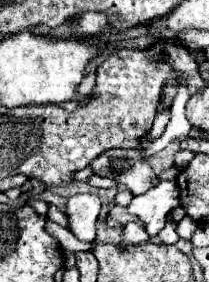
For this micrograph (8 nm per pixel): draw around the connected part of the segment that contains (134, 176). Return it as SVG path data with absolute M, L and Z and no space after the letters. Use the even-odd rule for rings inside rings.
M144 136L132 150L106 150L90 166L98 176L106 176L116 180L118 184L124 184L132 194L144 194L160 182L159 177L154 174L152 164L148 164L144 156L146 144L148 138Z

